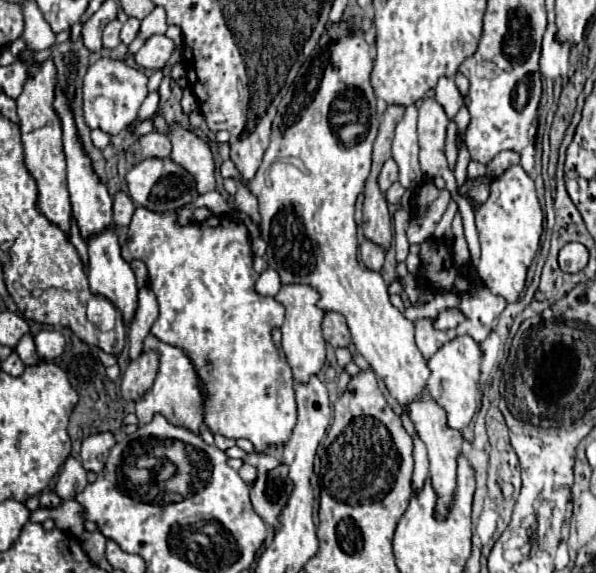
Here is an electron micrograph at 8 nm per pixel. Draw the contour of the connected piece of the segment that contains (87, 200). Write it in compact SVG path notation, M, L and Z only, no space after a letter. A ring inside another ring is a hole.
M59 88L55 90L55 110L61 118L63 126L63 146L65 146L65 158L67 158L67 188L71 194L73 204L73 218L77 220L77 226L81 230L81 236L87 240L91 234L97 234L99 230L105 230L113 222L113 198L109 196L107 188L101 184L97 174L93 174L91 160L81 148L81 140L75 130L75 120L71 118L71 110L63 106L63 94L59 94Z

